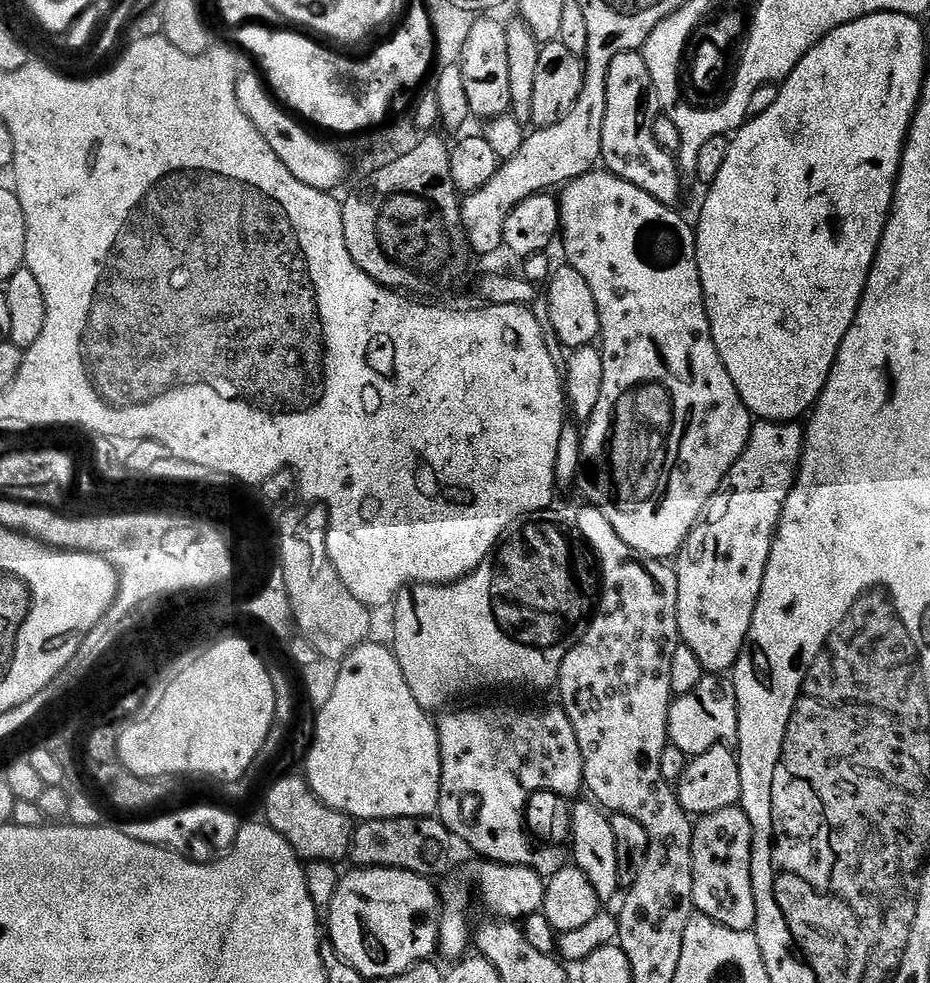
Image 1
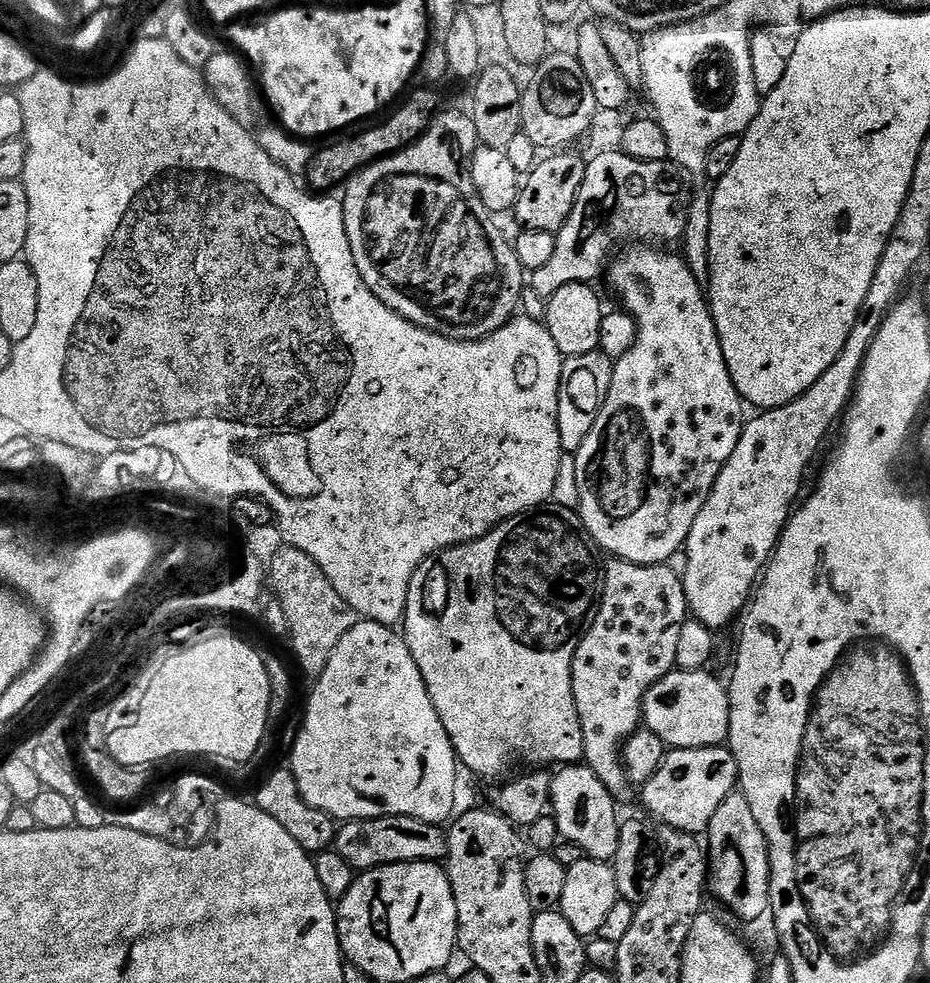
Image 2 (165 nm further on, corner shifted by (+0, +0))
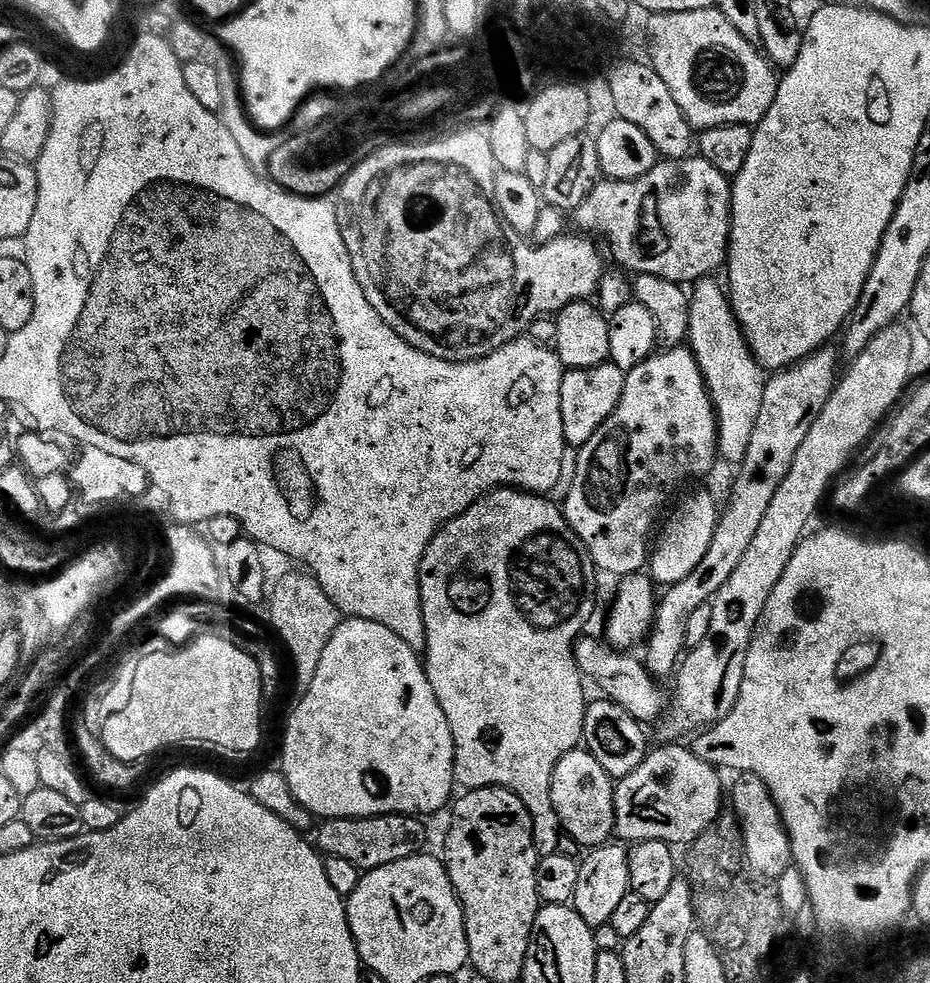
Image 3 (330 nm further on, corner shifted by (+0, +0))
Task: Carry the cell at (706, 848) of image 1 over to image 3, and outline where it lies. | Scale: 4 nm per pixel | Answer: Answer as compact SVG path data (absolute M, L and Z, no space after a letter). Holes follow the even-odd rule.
M741 772L732 784L731 811L740 823L741 834L744 836L744 855L747 866L753 873L777 878L788 868L793 867L792 842L788 829L784 827L784 819L780 816L778 806L772 800L770 790L760 778L749 772Z

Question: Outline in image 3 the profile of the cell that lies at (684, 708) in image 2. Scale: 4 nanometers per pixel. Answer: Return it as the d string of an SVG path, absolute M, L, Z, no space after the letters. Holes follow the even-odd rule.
M581 638L576 642L576 661L581 673L589 681L592 680L601 688L607 699L613 700L626 714L630 714L635 720L641 722L659 721L666 711L666 696L664 700L664 688L659 679L648 671L643 659L632 657L625 651L608 647L607 643L599 639L588 640Z

